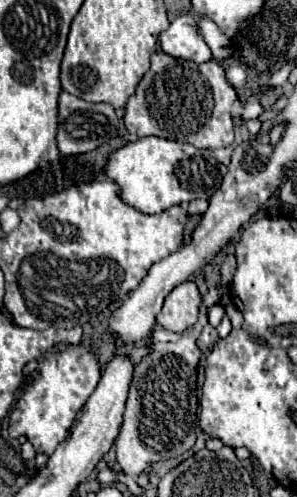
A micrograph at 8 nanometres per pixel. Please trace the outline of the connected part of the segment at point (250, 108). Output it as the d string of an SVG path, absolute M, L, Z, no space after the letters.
M253 98L253 100L249 100L249 102L245 104L241 118L247 118L247 120L249 120L249 118L257 118L261 112L263 112L263 106Z

